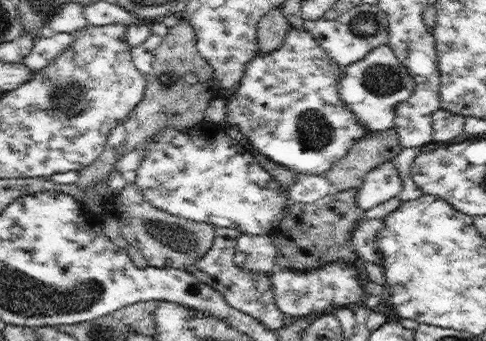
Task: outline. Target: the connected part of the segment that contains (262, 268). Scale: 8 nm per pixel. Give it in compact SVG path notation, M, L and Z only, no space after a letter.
M241 234L237 239L234 264L242 269L271 274L278 253L279 248L275 246L272 234Z

